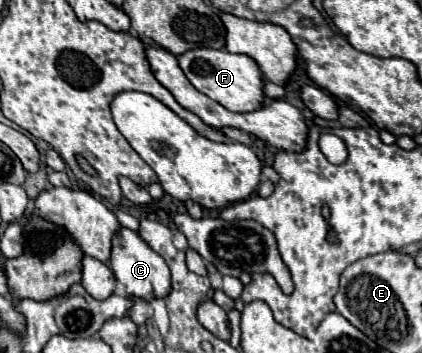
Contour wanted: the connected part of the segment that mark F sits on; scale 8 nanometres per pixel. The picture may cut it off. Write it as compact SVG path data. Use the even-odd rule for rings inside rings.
M194 48L184 52L182 56L182 72L190 80L190 84L222 104L230 112L252 112L262 106L262 72L258 64L246 54L232 54L228 50L212 50L212 48Z

